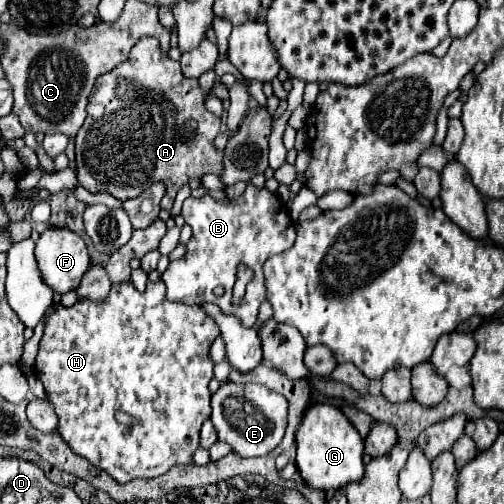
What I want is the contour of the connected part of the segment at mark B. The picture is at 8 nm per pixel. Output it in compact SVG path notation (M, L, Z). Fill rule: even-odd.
M249 183L245 193L239 199L233 199L229 205L217 203L211 195L205 195L201 199L189 197L183 203L181 215L193 229L193 237L187 243L185 259L169 263L167 271L161 275L167 287L167 301L183 305L215 303L223 313L239 317L245 327L253 327L259 315L259 305L265 299L263 263L271 255L279 255L291 249L295 241L295 225L291 223L285 205L275 193L257 189ZM239 263L245 263L255 273L255 277L247 285L243 301L239 305L233 305L231 289L235 283L235 267ZM219 289L223 289L223 295Z

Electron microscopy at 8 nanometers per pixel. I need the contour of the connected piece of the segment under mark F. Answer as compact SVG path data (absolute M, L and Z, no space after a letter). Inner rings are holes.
M49 227L45 233L41 233L39 241L37 241L37 247L35 247L35 257L37 257L37 265L39 265L39 271L43 275L43 281L55 291L55 293L69 293L69 291L75 291L83 279L83 275L89 271L91 267L91 259L89 259L89 253L87 253L87 247L85 247L85 241L67 231L67 229L55 229L55 227Z

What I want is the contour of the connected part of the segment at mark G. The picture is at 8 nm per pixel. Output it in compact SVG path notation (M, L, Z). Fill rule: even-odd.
M331 403L311 405L295 433L297 471L315 489L341 489L363 477L363 439L345 419L339 407Z

